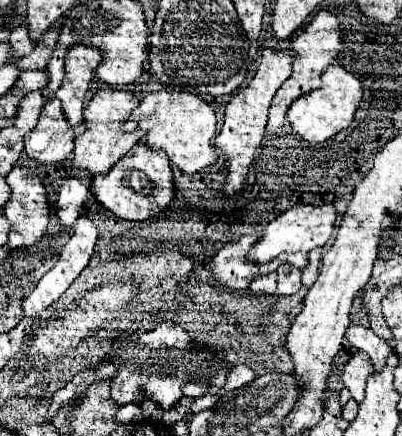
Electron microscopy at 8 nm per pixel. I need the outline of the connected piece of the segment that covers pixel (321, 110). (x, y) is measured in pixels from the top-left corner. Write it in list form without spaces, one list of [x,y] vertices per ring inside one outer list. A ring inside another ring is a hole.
[[[331,64],[323,72],[323,88],[307,92],[305,96],[299,96],[291,104],[287,118],[289,118],[291,126],[295,128],[295,132],[303,140],[313,144],[324,143],[325,140],[329,140],[337,132],[345,130],[353,122],[353,116],[359,108],[361,98],[363,98],[361,80],[353,72],[349,72],[347,68],[343,68],[339,64]]]

